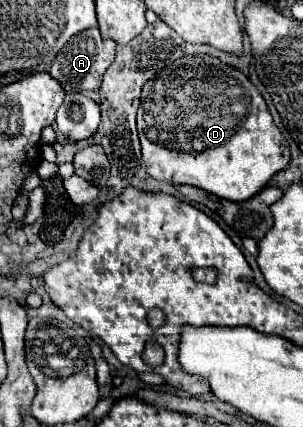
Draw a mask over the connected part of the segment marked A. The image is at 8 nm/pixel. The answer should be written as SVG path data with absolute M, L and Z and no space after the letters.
M91 27L83 33L77 33L75 37L71 37L71 41L67 41L67 45L57 53L53 67L51 67L51 77L57 79L63 89L67 93L73 91L95 91L101 87L103 75L107 71L107 67L113 63L115 59L115 41L105 41L99 33L97 27Z

